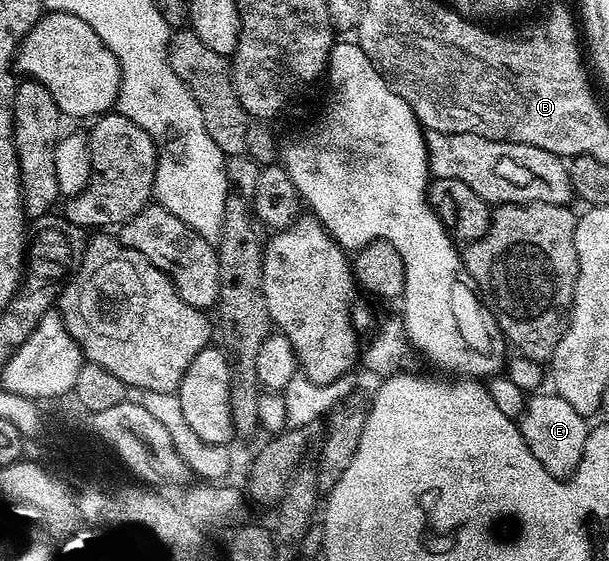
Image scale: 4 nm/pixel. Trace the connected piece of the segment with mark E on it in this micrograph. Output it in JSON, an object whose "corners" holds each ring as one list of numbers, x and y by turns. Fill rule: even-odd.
{"corners":[[554,391,532,392,526,398,526,405,523,413,517,418,517,424,525,443,531,448,533,455,537,455,541,467,545,471,549,471,549,475,566,479,577,471,577,467,581,463,581,455,585,451,589,421,577,411,573,411,573,407,569,407,569,403,565,403,565,399,558,397]]}

